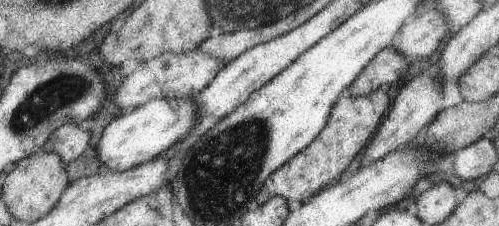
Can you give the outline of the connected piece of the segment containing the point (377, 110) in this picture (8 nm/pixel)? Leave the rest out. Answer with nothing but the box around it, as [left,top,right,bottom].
[254,88,390,206]

